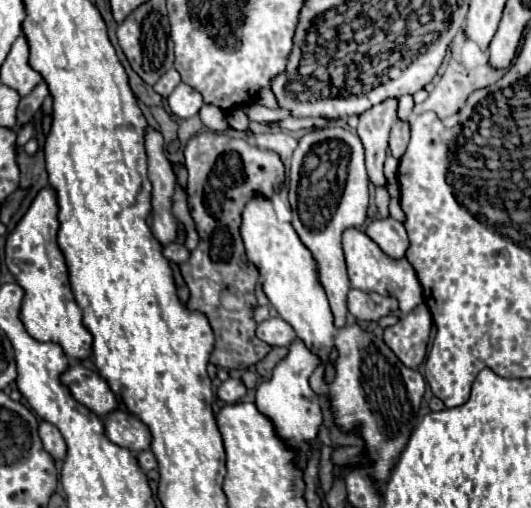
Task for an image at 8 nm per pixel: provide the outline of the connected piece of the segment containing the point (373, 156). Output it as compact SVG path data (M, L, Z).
M397 98L383 100L381 104L375 104L373 108L365 110L359 116L357 134L365 146L367 172L375 188L387 184L383 174L383 162L385 162L389 132L395 122L397 122Z

